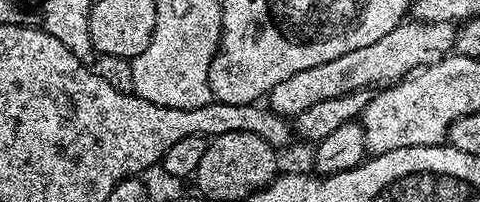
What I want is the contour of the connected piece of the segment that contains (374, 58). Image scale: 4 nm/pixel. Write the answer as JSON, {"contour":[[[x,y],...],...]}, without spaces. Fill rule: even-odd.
{"contour":[[[403,21],[396,29],[392,29],[392,33],[380,37],[380,41],[372,41],[372,45],[364,45],[364,49],[354,49],[344,57],[336,57],[336,61],[324,61],[324,65],[312,65],[312,69],[300,69],[300,73],[288,77],[288,81],[280,81],[280,85],[276,85],[268,96],[269,110],[293,117],[304,113],[304,109],[311,108],[318,101],[389,85],[406,78],[419,67],[427,67],[446,58],[454,47],[455,36],[453,22]]]}

